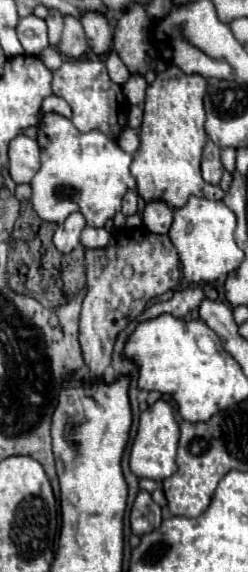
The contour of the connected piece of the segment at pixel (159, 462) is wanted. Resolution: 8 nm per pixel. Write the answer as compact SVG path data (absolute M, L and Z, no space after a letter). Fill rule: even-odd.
M158 400L148 410L140 414L140 426L138 434L134 438L132 450L130 450L130 470L138 478L152 478L156 482L172 476L176 472L176 448L178 448L180 428L178 420L174 416L174 406L170 402Z

